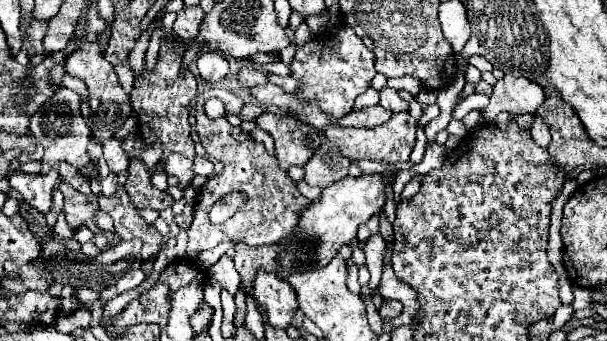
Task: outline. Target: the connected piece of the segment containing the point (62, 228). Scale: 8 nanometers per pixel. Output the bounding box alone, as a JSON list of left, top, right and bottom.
[54,212,74,238]

